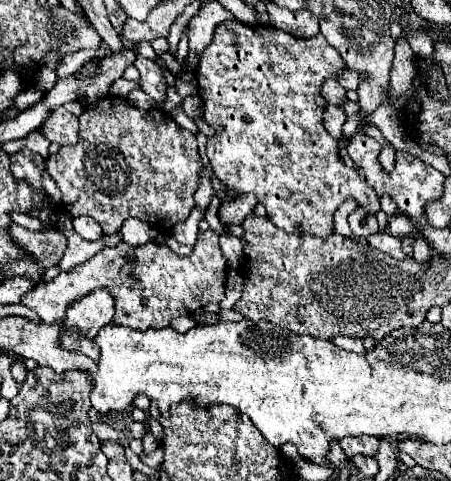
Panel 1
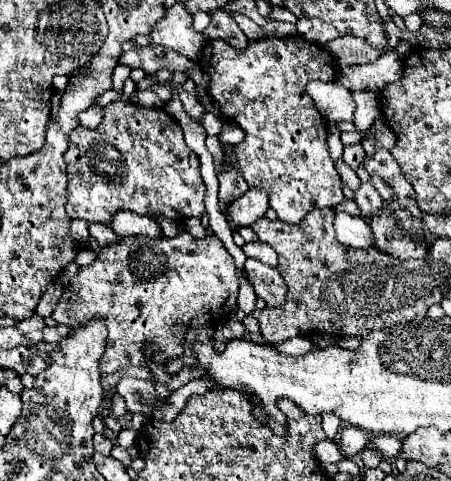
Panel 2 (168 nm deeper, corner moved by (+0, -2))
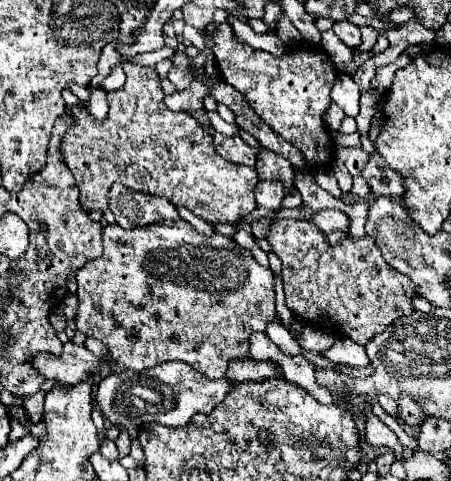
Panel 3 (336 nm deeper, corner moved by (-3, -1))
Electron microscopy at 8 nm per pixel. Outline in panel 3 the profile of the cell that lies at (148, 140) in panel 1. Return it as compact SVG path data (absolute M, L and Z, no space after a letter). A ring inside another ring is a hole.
M124 62L126 84L122 90L108 92L108 120L96 122L88 110L80 108L76 116L76 124L66 132L60 152L64 156L66 166L76 178L76 186L80 188L80 206L90 212L108 210L108 190L112 184L120 182L132 190L144 194L156 194L168 198L174 206L186 206L196 216L216 222L216 224L234 224L240 216L252 212L256 208L254 186L258 184L258 174L254 168L230 164L220 158L212 146L212 136L202 130L202 126L188 112L172 112L164 106L164 92L160 88L160 78L154 68L142 68Z

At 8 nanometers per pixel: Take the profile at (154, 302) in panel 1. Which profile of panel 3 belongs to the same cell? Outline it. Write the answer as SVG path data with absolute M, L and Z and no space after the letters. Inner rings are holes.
M178 220L178 222L160 222L160 224L150 224L150 226L138 226L132 230L124 230L118 224L108 224L104 228L104 254L88 264L84 264L78 272L76 272L78 299L78 312L76 312L76 326L78 332L84 332L86 336L94 336L96 340L104 342L110 348L112 358L116 358L116 366L112 366L114 374L122 374L124 370L148 370L152 366L164 364L164 362L186 362L190 364L196 372L204 374L206 378L222 378L226 368L228 368L228 360L232 358L248 358L248 336L252 332L264 332L266 322L272 322L276 316L276 308L274 308L274 280L272 280L272 272L268 268L262 268L252 254L238 246L234 242L234 238L230 236L222 236L222 234L212 234L212 236L204 236L200 232L196 232L188 222Z

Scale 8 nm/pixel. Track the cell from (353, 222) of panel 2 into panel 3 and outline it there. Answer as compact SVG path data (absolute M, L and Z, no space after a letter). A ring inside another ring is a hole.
M322 210L314 216L314 222L326 234L330 234L330 232L346 232L348 234L350 232L350 220L340 210Z

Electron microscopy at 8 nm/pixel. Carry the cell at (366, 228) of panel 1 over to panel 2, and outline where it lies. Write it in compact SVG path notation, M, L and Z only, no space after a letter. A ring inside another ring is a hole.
M365 181L365 183L359 185L359 189L355 191L355 201L357 201L363 217L369 217L369 215L373 215L373 213L377 213L377 211L383 209L381 197L377 195L375 187L369 181Z

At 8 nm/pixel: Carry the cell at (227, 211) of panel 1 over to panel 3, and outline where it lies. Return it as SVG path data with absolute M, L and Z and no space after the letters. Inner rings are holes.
M258 182L254 194L256 194L258 208L278 210L280 202L284 198L284 186L282 186L282 182Z

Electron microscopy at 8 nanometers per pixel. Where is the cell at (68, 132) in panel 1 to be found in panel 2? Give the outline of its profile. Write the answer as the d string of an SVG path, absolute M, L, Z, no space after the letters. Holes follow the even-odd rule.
M89 107L87 111L83 111L79 115L81 119L81 125L83 127L89 127L89 129L97 129L103 121L103 107Z

